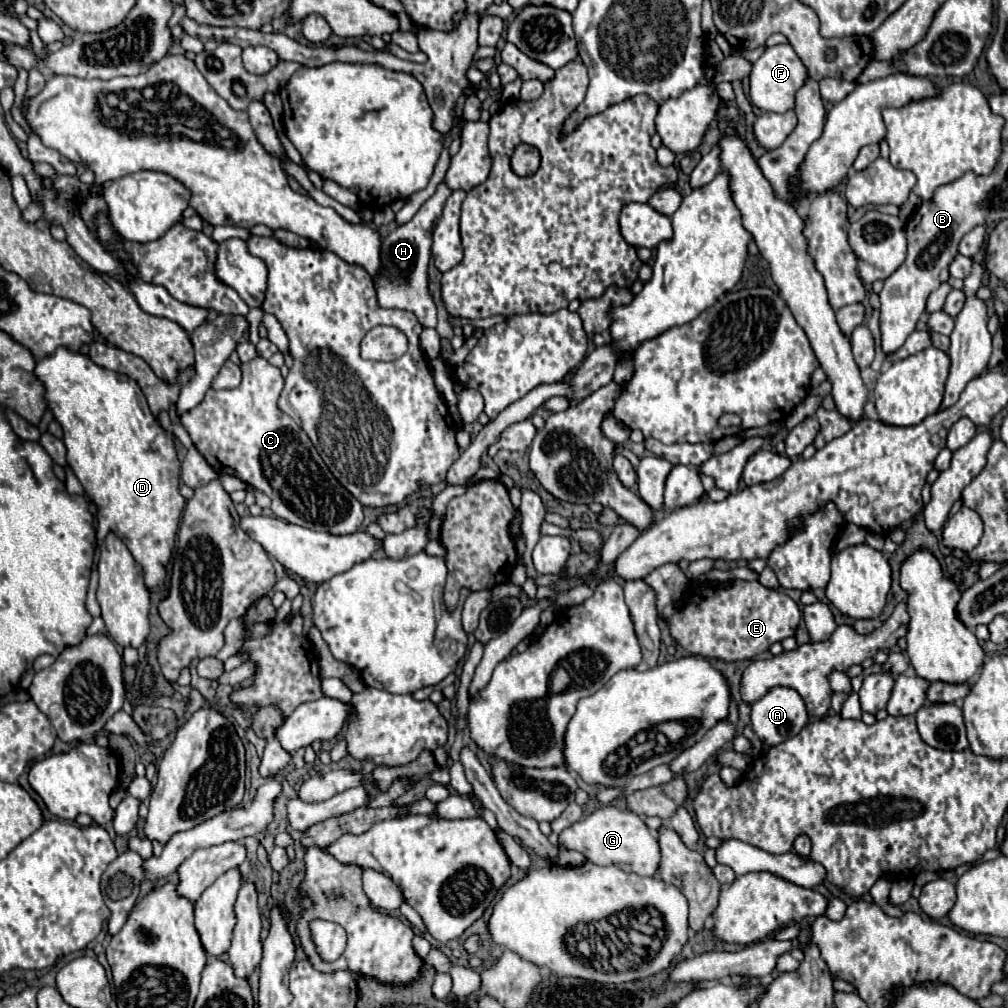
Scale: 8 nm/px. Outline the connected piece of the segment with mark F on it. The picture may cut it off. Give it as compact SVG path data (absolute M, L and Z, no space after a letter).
M774 45L768 47L762 57L752 65L750 73L750 101L762 109L762 111L772 111L772 113L786 113L794 109L794 95L796 91L804 85L808 71L792 45Z

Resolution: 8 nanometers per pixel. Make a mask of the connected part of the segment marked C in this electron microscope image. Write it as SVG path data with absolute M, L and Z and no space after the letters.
M264 357L240 363L240 369L242 383L236 389L208 389L194 409L180 415L194 447L216 473L240 477L244 483L264 491L272 499L270 509L276 517L334 535L358 531L364 519L362 503L330 473L304 429L276 405L284 387L280 369L270 365Z

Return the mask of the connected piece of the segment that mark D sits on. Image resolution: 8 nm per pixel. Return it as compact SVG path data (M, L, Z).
M60 347L54 355L44 357L36 365L36 375L46 387L48 407L54 411L54 419L64 429L66 457L74 475L84 487L86 497L96 505L98 515L98 531L96 531L96 553L90 575L86 606L93 617L101 615L101 609L96 598L99 577L97 565L100 558L100 545L108 533L114 533L124 541L132 557L144 571L144 585L150 593L160 593L166 581L166 565L172 559L172 549L176 543L176 531L180 525L180 515L184 511L186 499L178 491L180 483L180 461L176 457L174 439L166 433L156 417L150 413L146 397L142 395L136 381L130 381L126 375L108 371L92 363L90 357L72 353Z

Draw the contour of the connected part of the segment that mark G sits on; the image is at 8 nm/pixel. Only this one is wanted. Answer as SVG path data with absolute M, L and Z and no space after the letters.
M604 805L580 821L572 823L558 835L558 843L564 849L576 849L596 865L616 865L624 871L652 877L660 863L660 847L656 837L650 833L646 823L628 809Z

